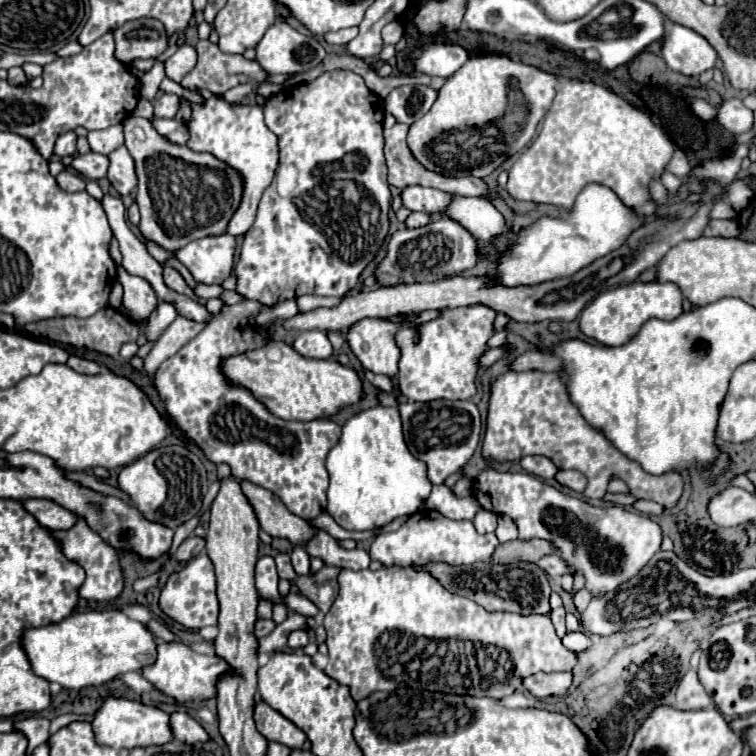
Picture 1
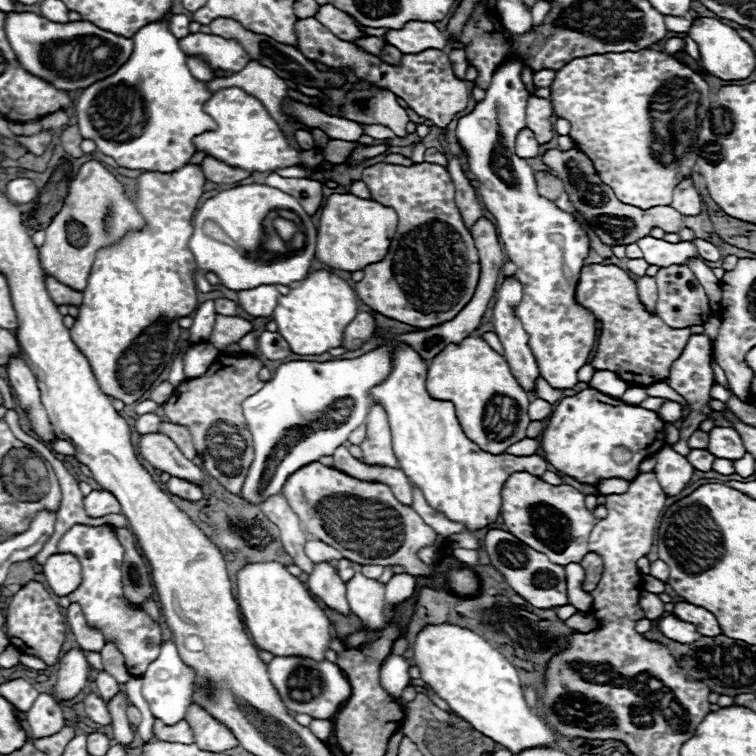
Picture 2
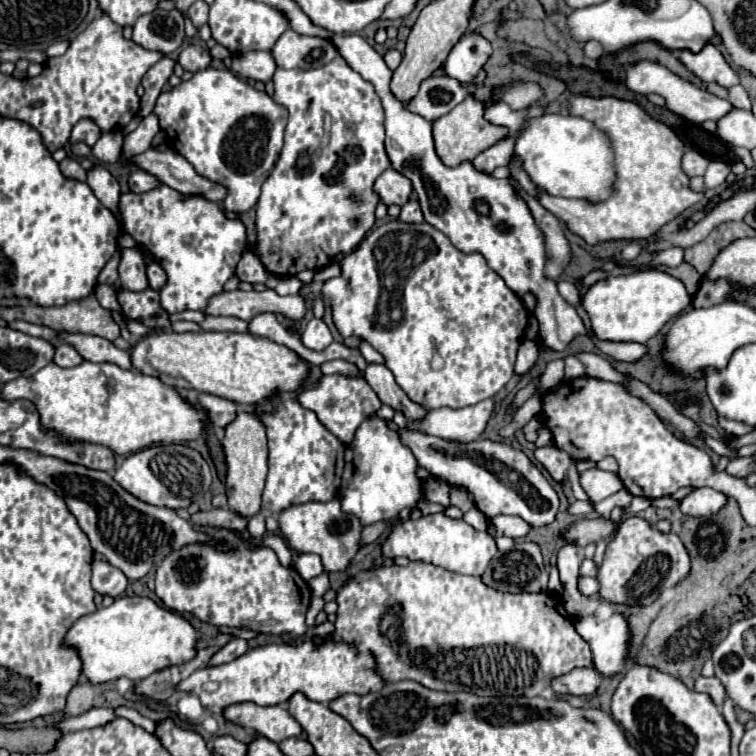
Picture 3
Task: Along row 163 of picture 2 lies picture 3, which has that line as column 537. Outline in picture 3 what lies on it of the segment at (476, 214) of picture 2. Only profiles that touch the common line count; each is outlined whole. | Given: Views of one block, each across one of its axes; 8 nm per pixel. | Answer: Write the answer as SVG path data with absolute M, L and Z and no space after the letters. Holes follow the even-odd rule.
M544 446L544 448L536 448L534 456L556 482L568 480L568 468L572 464L572 458L564 450L560 450L556 446Z

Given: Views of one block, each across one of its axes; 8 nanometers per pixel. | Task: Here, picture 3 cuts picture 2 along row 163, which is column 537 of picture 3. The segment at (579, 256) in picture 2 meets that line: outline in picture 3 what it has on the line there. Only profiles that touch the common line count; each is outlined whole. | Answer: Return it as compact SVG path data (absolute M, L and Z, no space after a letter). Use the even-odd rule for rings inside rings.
M402 412L394 414L394 424L398 426L398 436L402 444L414 454L418 464L428 470L432 476L452 484L464 486L472 496L474 504L488 518L510 514L520 516L530 522L534 528L550 524L558 512L558 496L542 472L528 460L522 450L516 450L502 440L478 438L472 442L452 442L440 436L424 434L422 430L410 430L408 418Z

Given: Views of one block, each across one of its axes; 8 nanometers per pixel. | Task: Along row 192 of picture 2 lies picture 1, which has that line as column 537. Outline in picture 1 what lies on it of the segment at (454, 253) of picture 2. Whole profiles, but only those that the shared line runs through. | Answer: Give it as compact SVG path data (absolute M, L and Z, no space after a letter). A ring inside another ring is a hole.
M504 372L490 386L486 434L482 442L484 460L512 462L528 454L548 456L558 470L582 472L588 478L586 498L604 498L612 478L624 480L636 498L654 500L666 510L674 508L682 496L680 474L644 474L636 462L624 458L600 432L592 430L584 418L580 418L576 406L572 406L564 382L556 372Z

